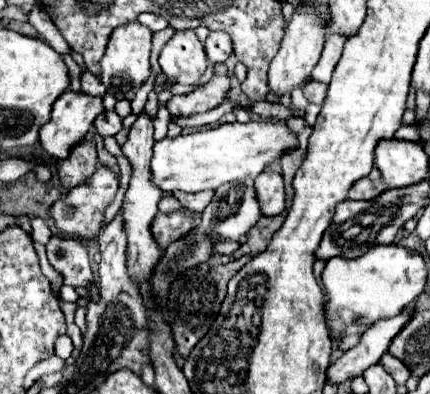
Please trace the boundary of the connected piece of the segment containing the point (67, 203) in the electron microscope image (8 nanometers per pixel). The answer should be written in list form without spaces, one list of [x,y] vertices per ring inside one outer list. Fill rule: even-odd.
[[[100,166],[96,170],[96,174],[86,184],[82,184],[80,188],[70,190],[56,204],[52,204],[50,206],[50,216],[54,218],[58,230],[68,232],[72,236],[78,236],[84,242],[92,242],[102,232],[104,210],[112,202],[116,190],[118,190],[118,178],[116,178],[116,174],[110,172],[106,166]]]

